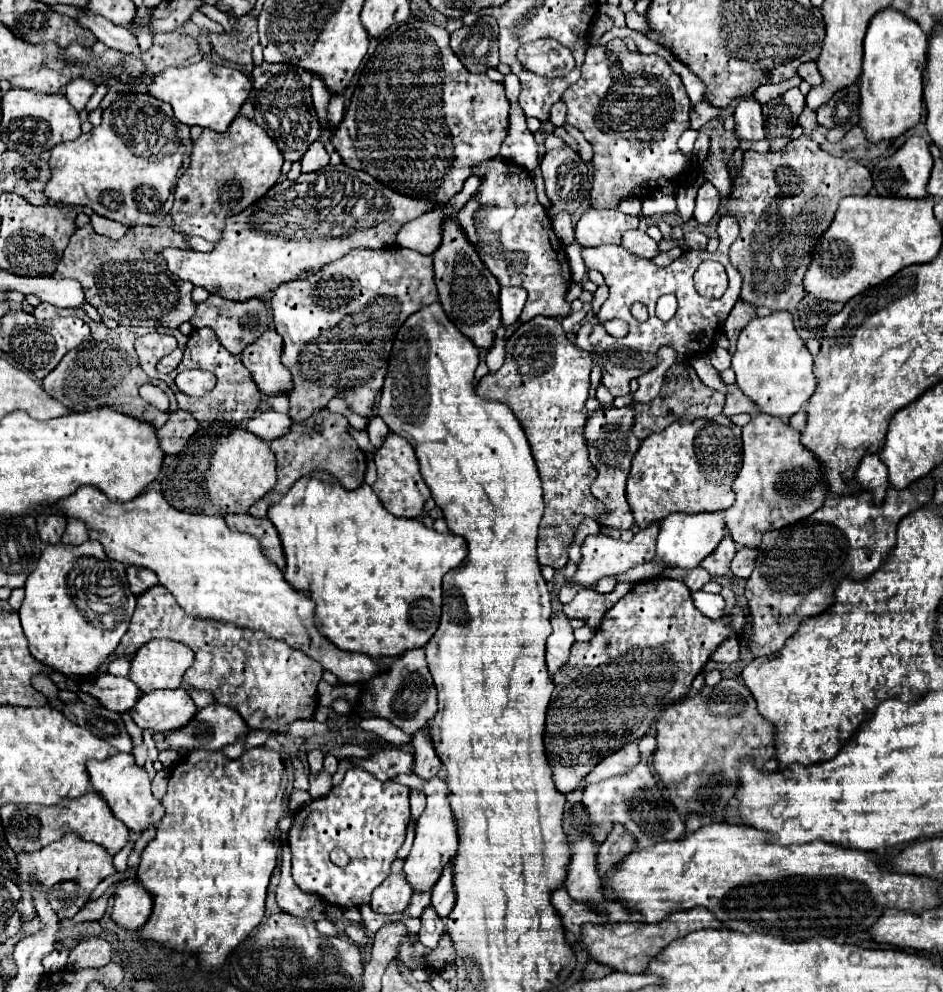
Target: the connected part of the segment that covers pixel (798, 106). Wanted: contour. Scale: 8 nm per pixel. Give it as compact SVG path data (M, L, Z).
M797 87L785 91L781 97L769 101L763 107L765 133L767 139L771 141L773 151L781 149L789 141L791 131L797 125L803 107L805 107L805 97Z

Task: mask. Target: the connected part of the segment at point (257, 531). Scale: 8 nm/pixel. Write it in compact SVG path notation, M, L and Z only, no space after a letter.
M229 513L229 515L225 515L225 523L231 531L249 533L251 537L255 537L261 543L263 555L279 569L285 567L285 555L283 555L283 547L279 543L279 533L269 519L257 519L247 513L245 515Z

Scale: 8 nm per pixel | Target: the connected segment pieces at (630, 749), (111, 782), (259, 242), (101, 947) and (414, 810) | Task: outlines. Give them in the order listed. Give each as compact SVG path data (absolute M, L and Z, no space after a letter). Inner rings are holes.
M633 741L633 743L627 743L623 749L605 757L601 763L597 763L595 769L579 783L579 787L583 789L595 781L609 779L611 775L623 775L637 763L639 763L639 749L637 749L637 741Z
M117 753L117 755L111 755L105 761L89 761L87 771L91 775L93 791L99 793L107 801L113 815L119 821L123 821L129 831L141 833L141 831L145 831L149 827L155 827L163 819L165 807L161 805L159 799L153 797L149 775L147 775L147 771L143 767L139 767L135 763L131 753Z
M327 165L317 173L301 175L295 183L283 179L269 193L253 203L253 207L241 211L227 219L223 239L215 245L211 253L197 251L181 251L181 249L165 249L161 255L169 263L169 271L173 271L183 281L191 281L195 287L207 289L211 295L219 295L223 299L247 301L251 297L263 297L267 291L275 291L279 285L307 277L309 273L321 271L323 265L333 263L345 257L353 249L387 249L395 245L397 231L417 219L419 215L433 209L433 201L413 199L385 187L375 177L365 171L349 169L347 165Z
M87 935L69 955L69 961L65 967L77 971L77 969L101 969L111 961L111 945L95 935Z
M411 789L409 797L411 797L411 821L417 821L421 817L421 811L425 809L425 793L419 789Z

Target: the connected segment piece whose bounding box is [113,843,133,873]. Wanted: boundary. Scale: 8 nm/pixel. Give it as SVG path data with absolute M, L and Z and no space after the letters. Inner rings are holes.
M129 843L129 845L125 845L125 847L113 857L113 863L115 863L115 871L117 871L117 873L123 873L123 871L127 869L127 857L129 857L131 849L133 849L133 845Z

